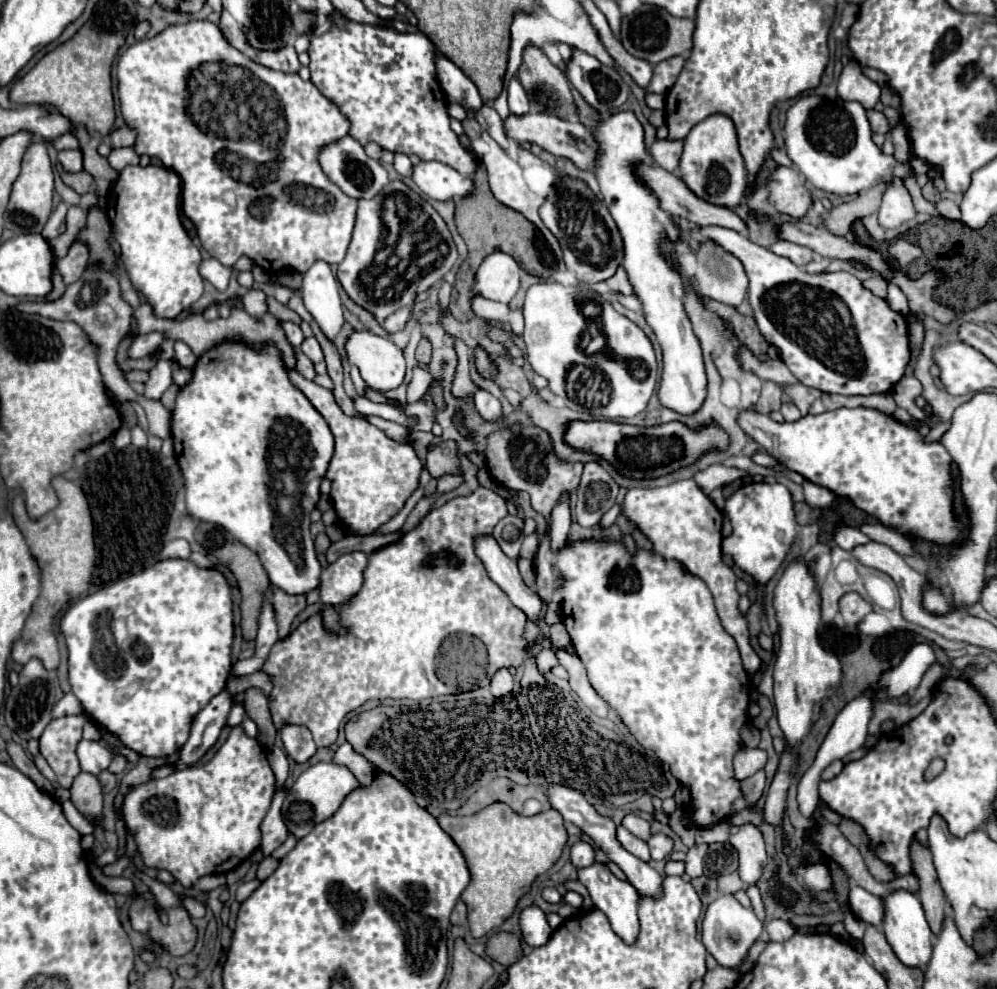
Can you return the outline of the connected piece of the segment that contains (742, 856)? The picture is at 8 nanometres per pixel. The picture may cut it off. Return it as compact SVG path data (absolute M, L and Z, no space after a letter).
M743 823L735 835L729 837L731 845L739 851L739 875L745 883L755 883L767 863L765 841L753 823Z

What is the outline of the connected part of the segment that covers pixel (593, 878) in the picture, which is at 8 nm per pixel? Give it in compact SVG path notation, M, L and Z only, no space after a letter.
M597 861L593 865L589 865L589 867L577 869L577 879L587 887L593 905L607 915L613 931L625 943L633 943L637 939L637 933L639 933L639 919L637 919L637 899L639 899L639 893L637 893L637 889L629 881L617 879L609 871L609 867L605 863L597 863Z

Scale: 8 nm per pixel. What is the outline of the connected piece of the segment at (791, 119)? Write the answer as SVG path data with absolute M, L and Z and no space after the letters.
M803 95L789 107L783 131L785 151L793 165L797 165L813 187L833 195L857 195L859 191L867 191L885 175L898 171L900 166L893 156L884 154L871 141L865 109L857 101Z

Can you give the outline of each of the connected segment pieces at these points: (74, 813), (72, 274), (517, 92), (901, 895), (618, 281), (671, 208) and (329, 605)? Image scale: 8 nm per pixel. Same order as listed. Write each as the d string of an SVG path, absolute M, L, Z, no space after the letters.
M63 801L63 813L67 817L67 821L81 833L81 835L87 835L87 833L93 833L93 827L91 823L75 809L75 805L71 801Z
M73 243L69 253L57 263L57 271L61 273L63 279L69 279L69 281L77 281L83 273L83 269L87 267L87 261L89 261L89 251L85 245L81 243Z
M511 77L507 83L507 103L509 103L509 111L515 115L523 115L531 109L527 93L517 77Z
M904 889L895 891L887 897L883 897L883 907L885 907L885 915L883 915L883 933L887 937L887 943L893 947L895 955L909 967L925 967L931 959L933 950L933 933L927 925L927 919L923 915L923 907L921 901L915 893Z
M623 267L617 269L617 273L607 281L607 285L609 285L609 289L611 289L613 295L617 295L617 293L621 293L621 295L633 295L631 283L627 281L627 273L625 273Z
M645 163L641 167L637 167L637 175L653 189L653 193L661 199L661 205L667 213L671 213L673 217L685 217L689 221L693 221L695 225L701 225L701 227L707 227L707 225L719 225L719 227L727 227L727 229L733 229L733 231L739 231L739 233L745 233L747 231L747 223L731 209L727 207L721 207L721 205L711 205L699 197L695 197L695 193L691 193L691 189L675 175L671 175L669 171L661 169L659 165L655 163Z
M349 553L339 557L329 567L325 567L321 573L323 619L325 625L335 633L343 633L335 607L339 607L343 601L347 601L351 595L355 595L361 589L365 567L367 567L365 553Z

